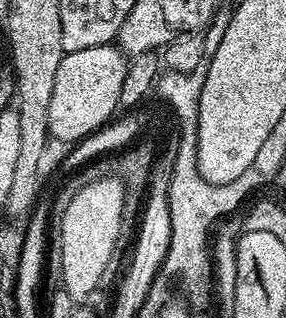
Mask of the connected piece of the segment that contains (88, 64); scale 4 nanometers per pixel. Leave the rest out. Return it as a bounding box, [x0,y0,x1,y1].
[47,43,130,145]

